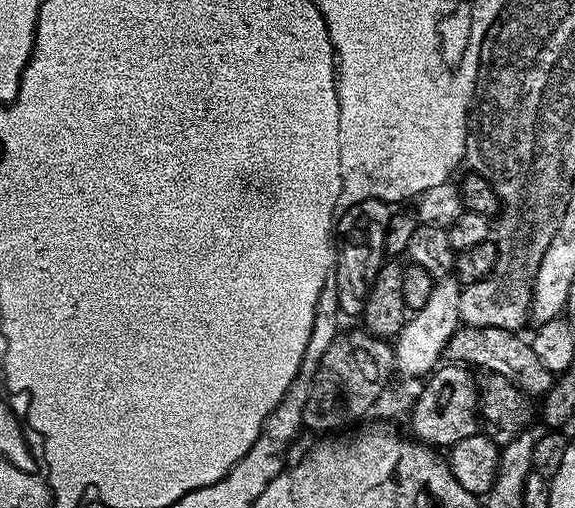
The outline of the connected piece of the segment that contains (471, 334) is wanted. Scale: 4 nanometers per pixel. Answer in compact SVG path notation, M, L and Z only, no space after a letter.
M464 325L456 330L455 335L447 341L445 358L451 364L466 364L468 367L480 366L480 371L500 374L509 380L528 396L542 396L546 394L553 381L553 375L545 364L533 352L530 341L520 336L514 330L505 328L489 328L488 326Z

